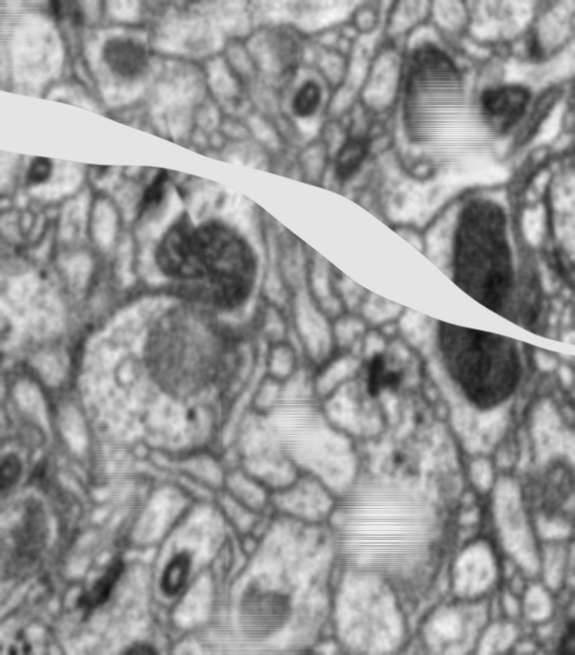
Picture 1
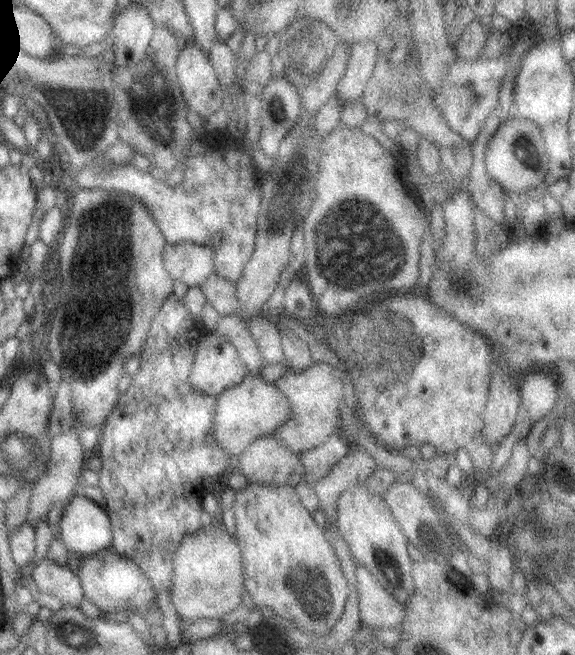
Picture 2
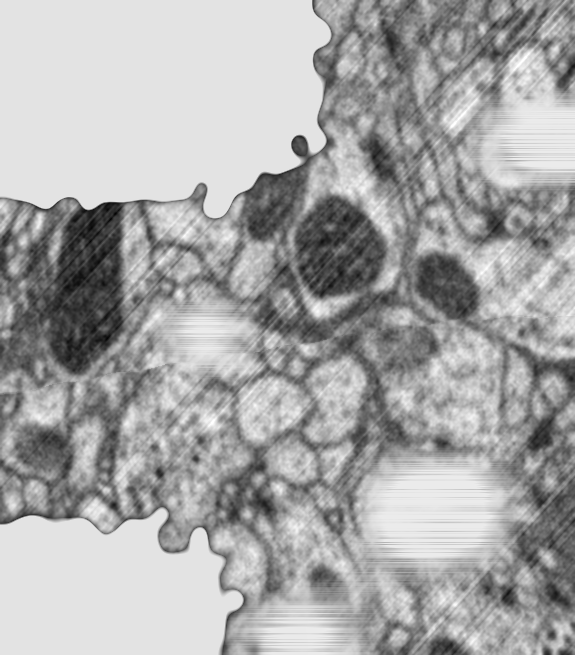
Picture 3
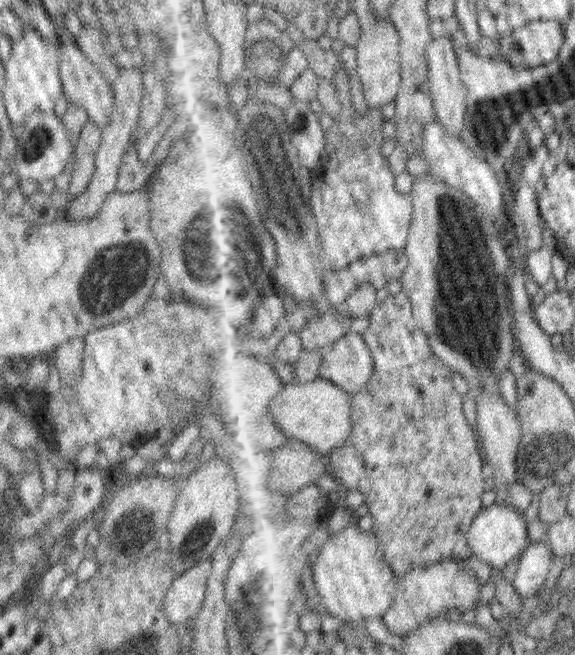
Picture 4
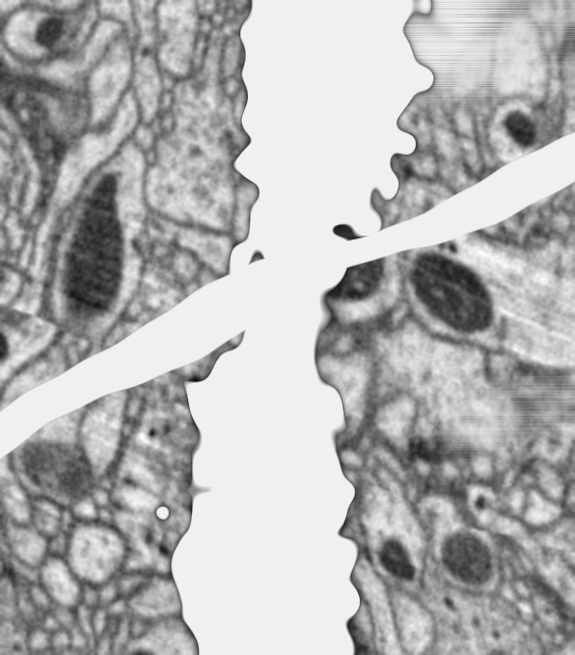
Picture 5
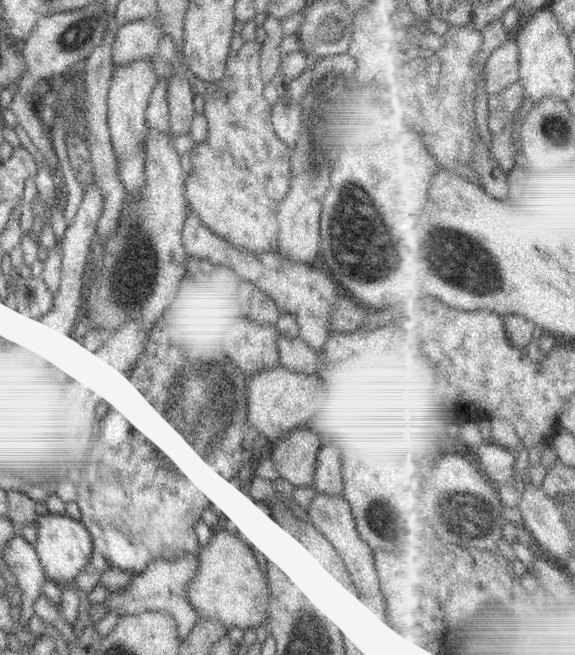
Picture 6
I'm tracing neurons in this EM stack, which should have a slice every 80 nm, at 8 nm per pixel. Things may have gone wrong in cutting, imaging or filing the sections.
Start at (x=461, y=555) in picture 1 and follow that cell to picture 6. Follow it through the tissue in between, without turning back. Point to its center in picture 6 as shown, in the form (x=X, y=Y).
(x=64, y=546)

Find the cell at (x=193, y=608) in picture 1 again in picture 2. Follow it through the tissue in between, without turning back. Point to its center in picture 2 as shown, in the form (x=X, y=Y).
(x=378, y=610)

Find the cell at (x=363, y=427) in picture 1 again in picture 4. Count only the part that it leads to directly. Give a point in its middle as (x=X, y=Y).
(x=349, y=363)

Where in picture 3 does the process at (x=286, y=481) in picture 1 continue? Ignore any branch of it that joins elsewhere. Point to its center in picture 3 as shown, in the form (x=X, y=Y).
(x=338, y=384)

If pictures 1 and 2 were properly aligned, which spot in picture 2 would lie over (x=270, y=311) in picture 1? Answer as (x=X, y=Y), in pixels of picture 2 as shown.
(x=298, y=278)

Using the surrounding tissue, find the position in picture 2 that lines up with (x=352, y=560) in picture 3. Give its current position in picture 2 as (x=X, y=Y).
(x=337, y=561)

